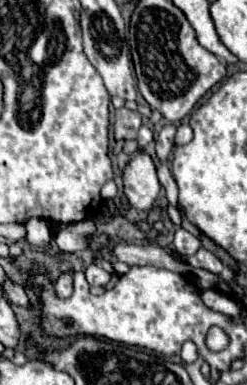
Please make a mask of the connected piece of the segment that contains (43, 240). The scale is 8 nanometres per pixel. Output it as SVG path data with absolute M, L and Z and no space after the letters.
M33 217L25 223L27 227L27 243L35 245L35 247L49 247L49 223L45 219Z

